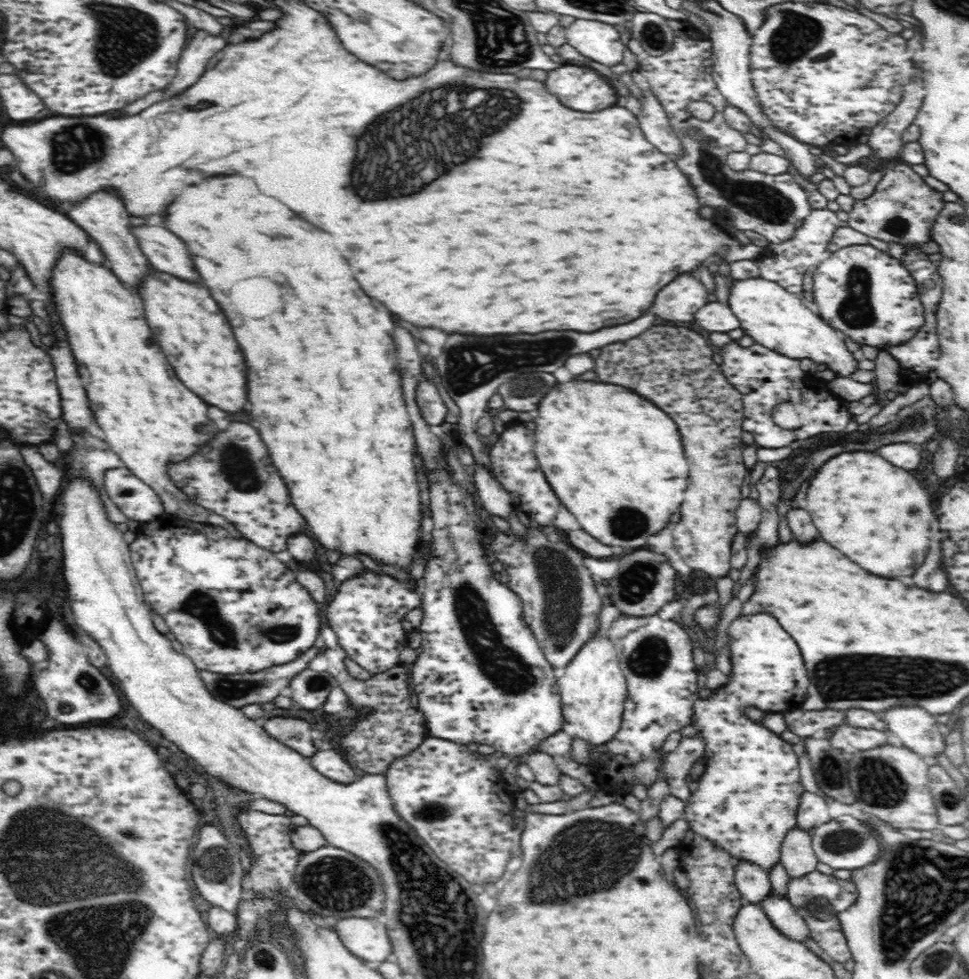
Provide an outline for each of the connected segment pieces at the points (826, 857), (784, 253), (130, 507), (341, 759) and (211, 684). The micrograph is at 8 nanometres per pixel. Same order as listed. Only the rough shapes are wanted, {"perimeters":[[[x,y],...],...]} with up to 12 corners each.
{"perimeters":[[[850,815],[811,832],[815,855],[834,870],[874,862],[876,834]],[[812,209],[792,238],[756,260],[761,276],[802,295],[804,274],[830,256],[840,222]],[[128,467],[108,470],[102,488],[128,520],[165,512]],[[317,749],[312,766],[342,784],[358,776],[346,756],[334,749]],[[318,649],[258,674],[199,675],[214,699],[240,709],[272,702]]]}

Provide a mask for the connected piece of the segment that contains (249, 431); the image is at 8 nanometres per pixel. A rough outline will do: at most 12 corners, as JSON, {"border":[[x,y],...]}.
{"border":[[232,422],[176,486],[260,548],[306,522],[258,430]]}

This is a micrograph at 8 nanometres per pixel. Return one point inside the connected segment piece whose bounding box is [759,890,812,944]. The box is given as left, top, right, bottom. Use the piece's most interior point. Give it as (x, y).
(779, 910)

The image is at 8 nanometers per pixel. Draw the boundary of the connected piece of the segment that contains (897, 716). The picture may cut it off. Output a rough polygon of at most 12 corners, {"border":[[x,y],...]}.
{"border":[[923,706],[878,712],[898,743],[920,756],[945,752],[944,728]]}

